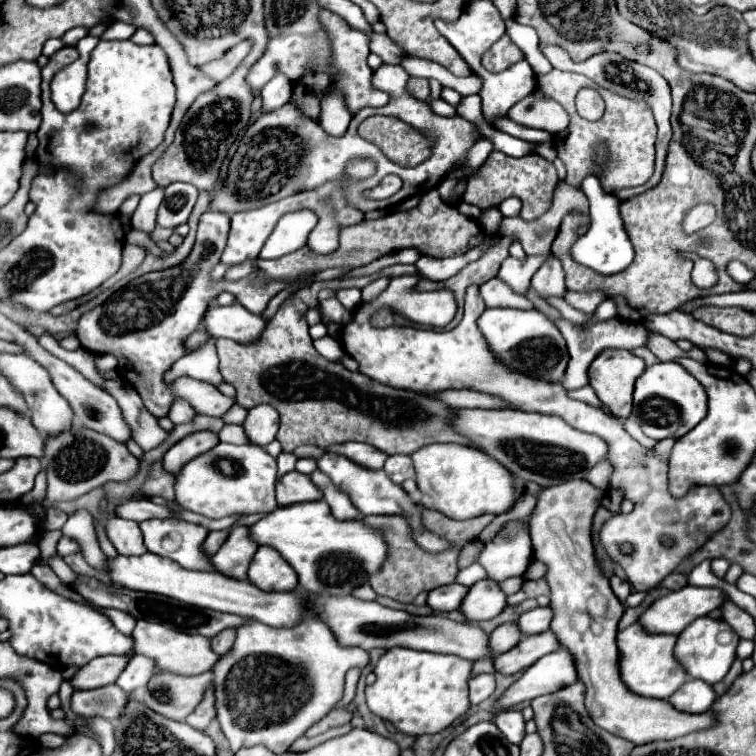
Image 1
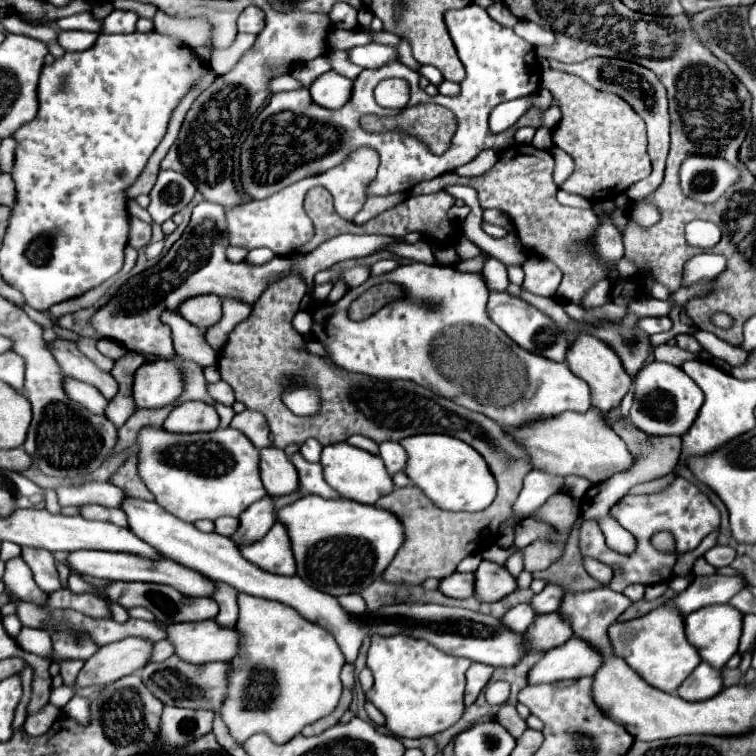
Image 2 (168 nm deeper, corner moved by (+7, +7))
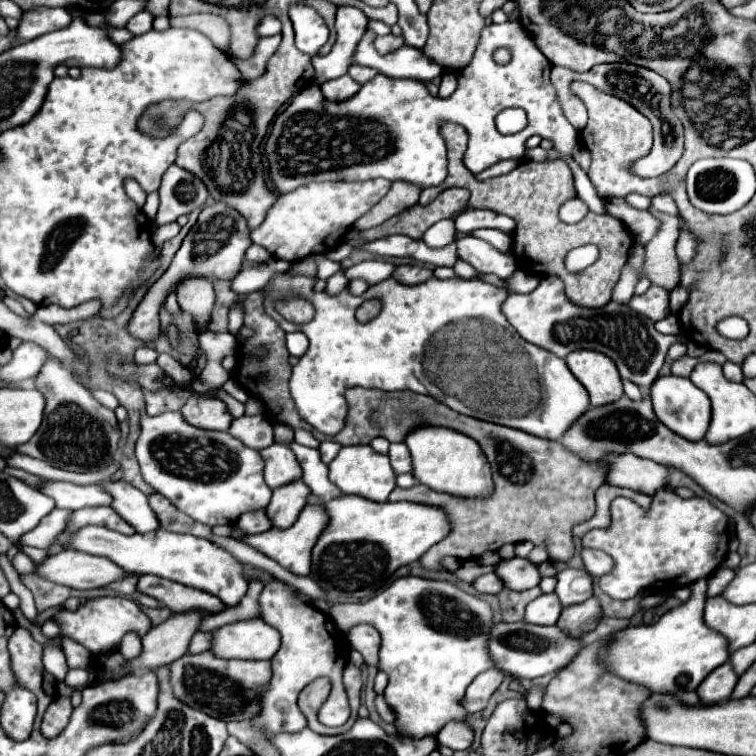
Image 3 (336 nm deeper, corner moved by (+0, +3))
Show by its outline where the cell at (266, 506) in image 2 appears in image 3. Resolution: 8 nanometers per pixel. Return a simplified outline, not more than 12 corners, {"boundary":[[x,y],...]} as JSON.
{"boundary":[[303,480],[273,490],[265,510],[273,528],[289,528],[303,510]]}

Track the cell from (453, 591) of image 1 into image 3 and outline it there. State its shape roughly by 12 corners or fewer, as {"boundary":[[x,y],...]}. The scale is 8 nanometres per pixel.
{"boundary":[[483,574],[473,580],[481,594],[497,594],[503,588],[495,574]]}

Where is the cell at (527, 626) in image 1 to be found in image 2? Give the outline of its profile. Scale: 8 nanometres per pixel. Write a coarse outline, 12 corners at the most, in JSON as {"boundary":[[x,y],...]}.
{"boundary":[[548,584],[530,604],[538,614],[560,608],[564,588]]}

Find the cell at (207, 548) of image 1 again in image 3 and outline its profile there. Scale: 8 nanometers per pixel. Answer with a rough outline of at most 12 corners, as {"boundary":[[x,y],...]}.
{"boundary":[[265,510],[243,514],[235,524],[243,534],[271,528]]}

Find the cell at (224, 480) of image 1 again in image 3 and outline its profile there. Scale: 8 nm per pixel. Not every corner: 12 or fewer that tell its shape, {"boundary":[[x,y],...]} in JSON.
{"boundary":[[181,412],[141,416],[143,480],[211,528],[267,508],[263,458]]}

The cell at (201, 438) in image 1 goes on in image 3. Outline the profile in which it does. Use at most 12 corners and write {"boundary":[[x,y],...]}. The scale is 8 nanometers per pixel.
{"boundary":[[193,394],[181,408],[187,424],[227,430],[233,420],[221,400]]}

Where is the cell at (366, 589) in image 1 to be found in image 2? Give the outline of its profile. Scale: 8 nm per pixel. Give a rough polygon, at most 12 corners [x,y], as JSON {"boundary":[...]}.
{"boundary":[[360,594],[338,596],[346,612],[364,614],[366,604]]}

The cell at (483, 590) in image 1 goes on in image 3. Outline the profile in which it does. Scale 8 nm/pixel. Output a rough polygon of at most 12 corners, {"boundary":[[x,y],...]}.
{"boundary":[[525,558],[501,560],[495,574],[515,592],[535,588],[537,566]]}

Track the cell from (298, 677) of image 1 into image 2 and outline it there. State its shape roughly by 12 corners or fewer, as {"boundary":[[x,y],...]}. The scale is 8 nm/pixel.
{"boundary":[[238,594],[220,712],[284,744],[334,712],[346,660],[286,604]]}

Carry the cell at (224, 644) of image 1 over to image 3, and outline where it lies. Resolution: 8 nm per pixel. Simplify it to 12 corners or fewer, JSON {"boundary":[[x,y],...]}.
{"boundary":[[159,528],[71,532],[67,548],[219,596],[247,594],[243,564],[217,544]]}

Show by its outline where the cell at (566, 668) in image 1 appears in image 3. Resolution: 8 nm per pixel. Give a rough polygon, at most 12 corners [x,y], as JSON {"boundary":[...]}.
{"boundary":[[705,582],[647,626],[615,632],[605,672],[651,692],[693,692],[727,662],[703,622]]}

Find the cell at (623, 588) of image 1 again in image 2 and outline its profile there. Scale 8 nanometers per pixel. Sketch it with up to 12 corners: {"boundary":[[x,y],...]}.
{"boundary":[[584,558],[584,570],[600,584],[612,580],[612,568]]}

